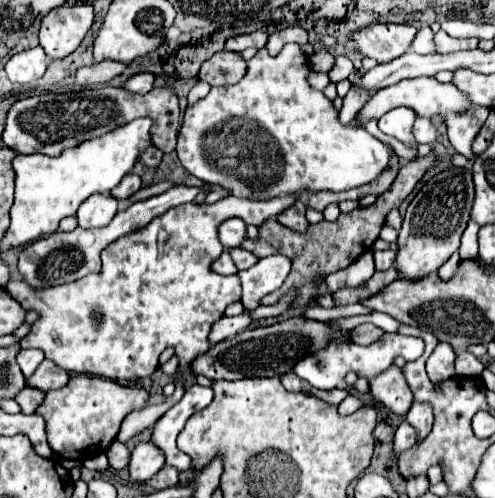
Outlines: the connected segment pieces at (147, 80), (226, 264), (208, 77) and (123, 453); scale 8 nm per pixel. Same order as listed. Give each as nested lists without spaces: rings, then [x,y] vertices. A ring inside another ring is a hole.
[[[139,72],[139,74],[133,74],[133,76],[123,84],[123,88],[129,90],[129,92],[147,94],[147,92],[153,88],[153,80],[155,80],[153,74],[149,74],[149,72]]]
[[[227,250],[213,262],[211,268],[213,268],[217,274],[237,274],[237,268],[235,268],[235,264],[233,264],[233,260],[231,260],[231,256],[229,256]]]
[[[221,50],[201,64],[199,78],[211,86],[237,84],[247,72],[247,64],[237,52]]]
[[[117,440],[107,448],[105,454],[109,458],[109,466],[115,468],[115,470],[125,468],[129,464],[129,458],[131,458],[131,452],[127,450],[127,446],[121,444],[121,442],[117,442]]]

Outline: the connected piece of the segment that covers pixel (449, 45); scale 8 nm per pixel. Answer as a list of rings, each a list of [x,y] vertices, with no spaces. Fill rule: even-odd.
[[[439,30],[433,38],[435,42],[435,52],[439,54],[449,54],[449,52],[457,52],[457,50],[473,50],[477,48],[477,38],[451,38],[449,34],[445,34],[443,30]]]

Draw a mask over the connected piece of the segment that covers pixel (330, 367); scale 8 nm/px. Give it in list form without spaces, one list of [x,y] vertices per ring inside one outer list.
[[[384,333],[377,342],[369,346],[359,346],[353,340],[343,340],[341,344],[329,344],[329,348],[321,348],[321,352],[315,352],[313,356],[305,358],[309,362],[297,362],[297,366],[293,366],[293,372],[319,390],[333,390],[341,386],[349,372],[355,372],[363,378],[373,378],[387,370],[397,356],[403,356],[405,360],[417,360],[423,354],[423,348],[425,342],[421,338],[397,333]]]

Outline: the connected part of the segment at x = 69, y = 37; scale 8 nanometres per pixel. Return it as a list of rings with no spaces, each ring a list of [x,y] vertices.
[[[61,6],[51,10],[41,24],[39,42],[45,54],[53,60],[65,58],[81,44],[93,26],[93,6]]]

